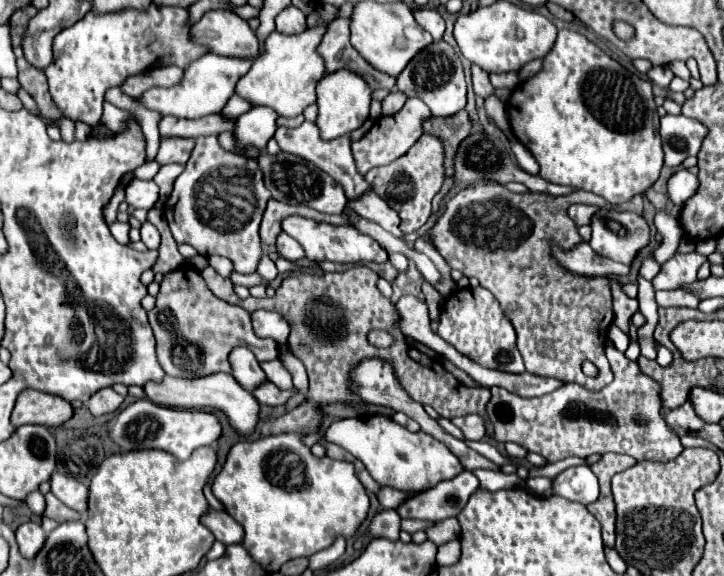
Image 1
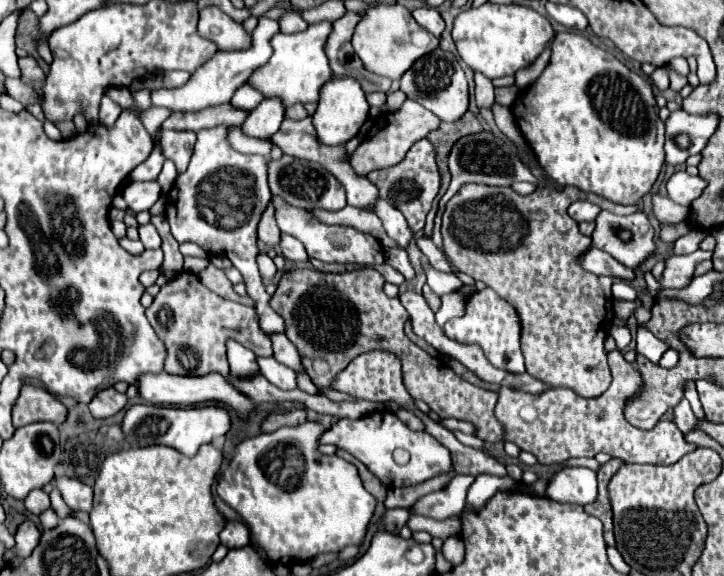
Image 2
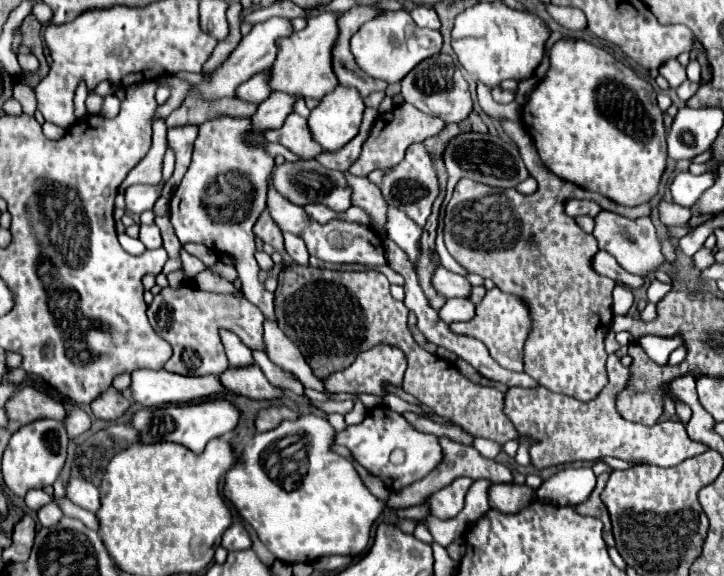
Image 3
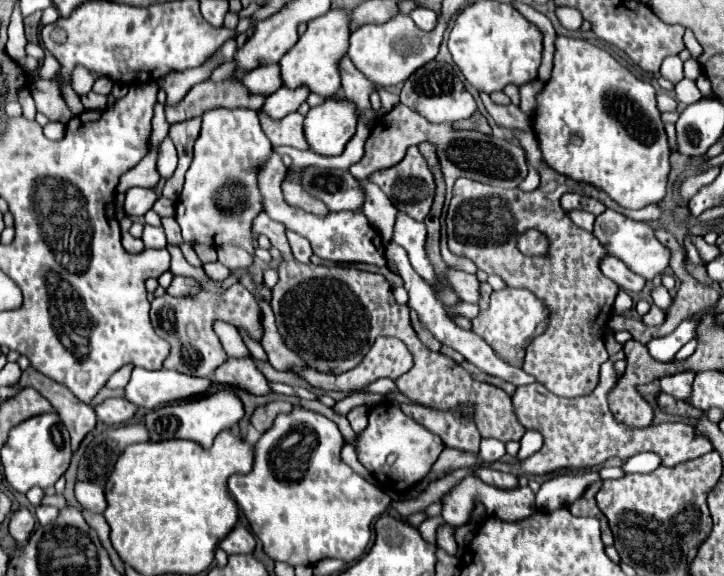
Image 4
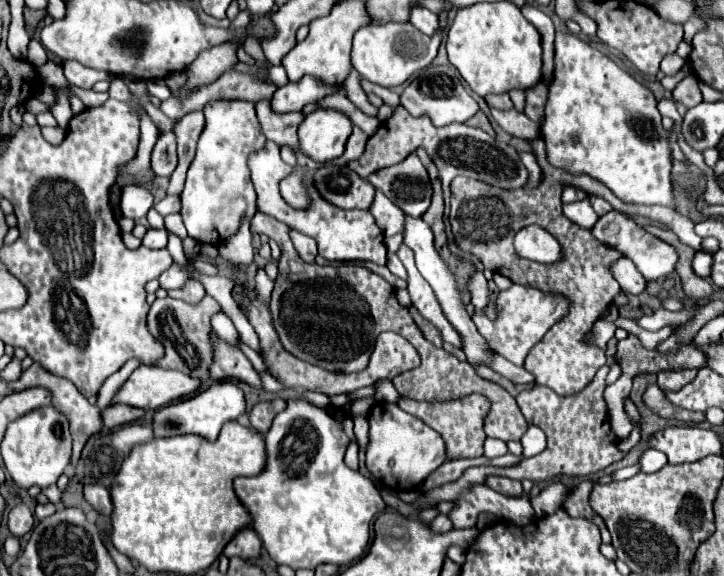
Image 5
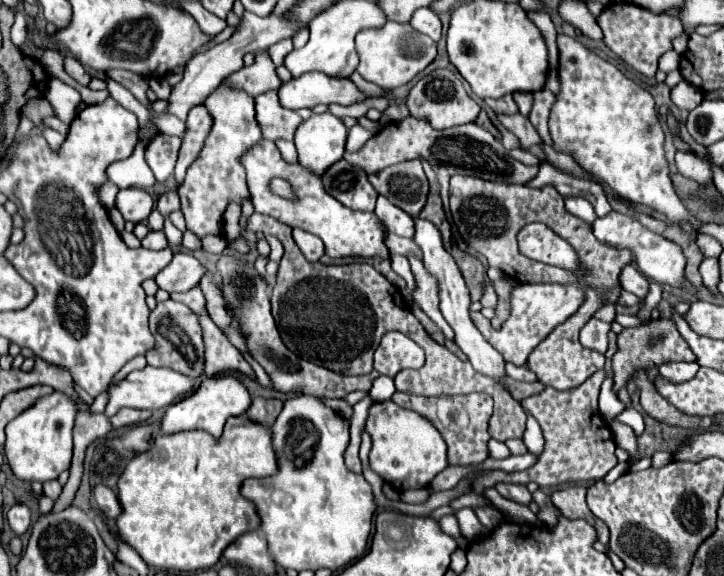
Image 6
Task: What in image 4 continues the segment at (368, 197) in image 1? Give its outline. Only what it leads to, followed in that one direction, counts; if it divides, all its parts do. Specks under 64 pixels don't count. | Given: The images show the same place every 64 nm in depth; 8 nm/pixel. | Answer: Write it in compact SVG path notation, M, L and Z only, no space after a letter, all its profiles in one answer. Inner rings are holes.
M398 212L396 214L396 228L392 232L392 240L396 244L400 244L406 252L408 258L414 266L414 270L430 284L438 284L438 276L434 274L428 258L426 258L426 250L424 250L424 242L426 242L426 226L422 222L412 220L408 214Z

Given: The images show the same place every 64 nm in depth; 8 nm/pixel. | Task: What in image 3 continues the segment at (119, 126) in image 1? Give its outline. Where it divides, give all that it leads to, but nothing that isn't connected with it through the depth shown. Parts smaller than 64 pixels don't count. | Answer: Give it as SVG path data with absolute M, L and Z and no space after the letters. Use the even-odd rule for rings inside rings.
M106 96L104 104L102 104L102 110L100 110L100 116L112 118L112 116L118 114L118 110L120 110L120 100L116 96Z

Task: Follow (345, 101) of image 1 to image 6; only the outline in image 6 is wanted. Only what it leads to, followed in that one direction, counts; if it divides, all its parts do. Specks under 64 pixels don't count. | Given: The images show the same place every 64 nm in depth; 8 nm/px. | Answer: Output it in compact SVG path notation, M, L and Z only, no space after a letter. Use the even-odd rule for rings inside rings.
M312 114L296 130L298 164L322 174L328 166L342 160L348 128L332 114Z

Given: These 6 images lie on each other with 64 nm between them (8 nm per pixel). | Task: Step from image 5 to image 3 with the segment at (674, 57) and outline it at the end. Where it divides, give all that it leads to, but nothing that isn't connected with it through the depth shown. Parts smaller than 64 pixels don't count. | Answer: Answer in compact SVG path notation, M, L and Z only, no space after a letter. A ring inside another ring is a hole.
M668 60L666 64L660 66L660 74L668 80L670 88L676 90L684 80L686 80L686 72L684 68L678 64L678 60Z

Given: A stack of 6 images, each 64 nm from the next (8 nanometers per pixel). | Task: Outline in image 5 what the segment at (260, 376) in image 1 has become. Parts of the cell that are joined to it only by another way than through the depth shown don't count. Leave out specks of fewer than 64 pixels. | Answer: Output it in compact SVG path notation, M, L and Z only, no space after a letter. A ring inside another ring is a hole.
M222 312L214 314L212 316L212 328L214 328L216 336L220 340L224 340L226 344L230 344L230 346L238 346L240 344L240 336L238 336L232 320L226 314L222 314Z

